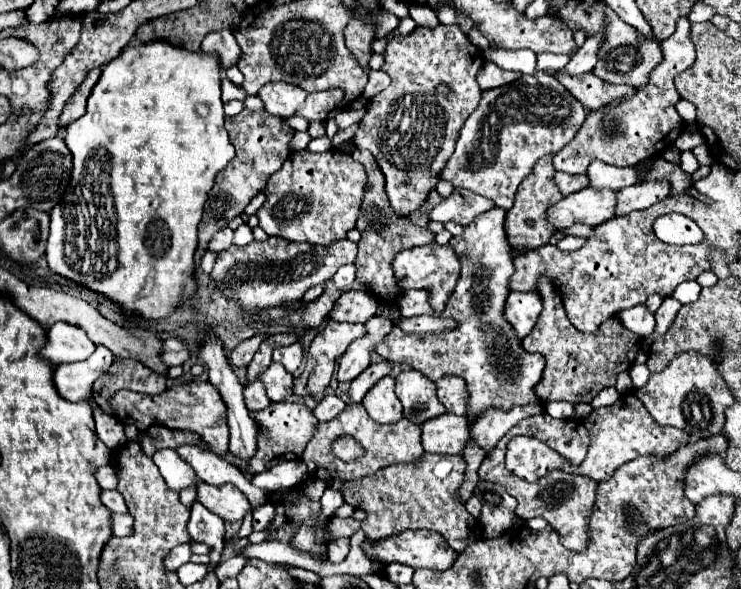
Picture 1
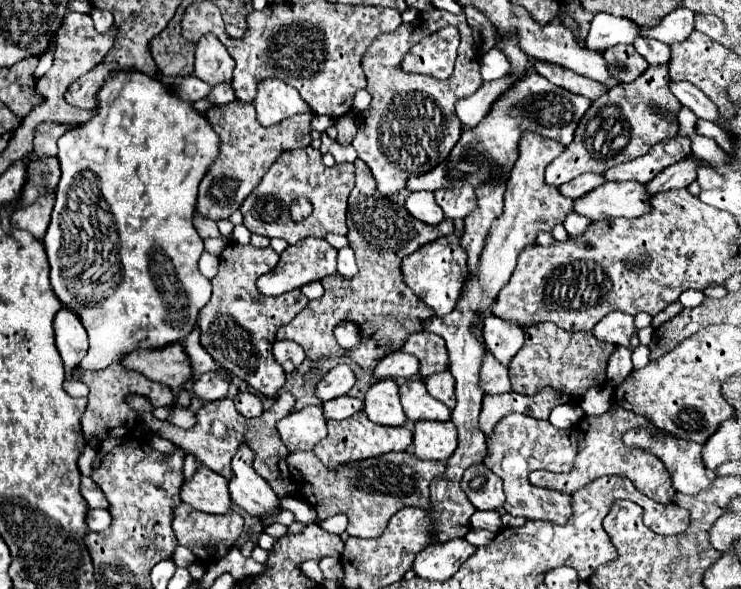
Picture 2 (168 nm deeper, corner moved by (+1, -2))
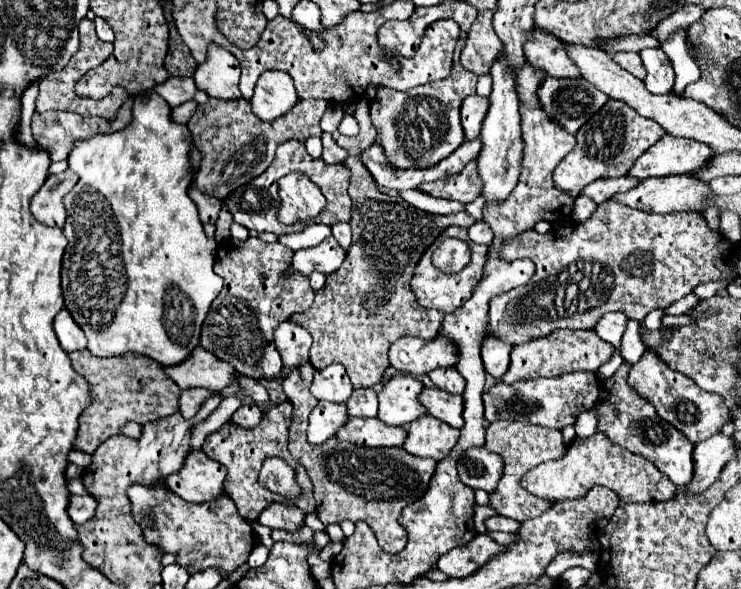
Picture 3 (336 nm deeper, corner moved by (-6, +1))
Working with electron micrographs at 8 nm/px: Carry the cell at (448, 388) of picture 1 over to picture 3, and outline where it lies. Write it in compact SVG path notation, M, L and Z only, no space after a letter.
M436 368L428 376L434 382L434 386L438 386L440 390L446 390L450 394L462 394L464 392L466 382L456 368Z

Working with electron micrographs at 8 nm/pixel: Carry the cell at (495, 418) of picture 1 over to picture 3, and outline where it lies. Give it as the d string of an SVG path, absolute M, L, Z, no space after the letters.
M570 372L558 378L536 378L520 380L516 384L496 382L484 396L484 410L488 422L498 420L524 420L530 424L540 424L552 430L562 430L574 424L578 414L592 408L598 400L600 380L594 372Z

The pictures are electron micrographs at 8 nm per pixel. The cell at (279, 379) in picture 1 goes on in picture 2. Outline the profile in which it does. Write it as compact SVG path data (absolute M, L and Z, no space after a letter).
M231 241L221 253L219 273L211 279L211 301L199 313L201 345L207 349L207 353L221 367L227 367L227 371L247 381L265 397L273 397L285 385L285 371L275 361L271 351L275 333L309 303L301 291L289 291L279 297L265 297L257 291L255 279L273 269L277 261L279 255L271 247L257 249L253 245L239 245Z

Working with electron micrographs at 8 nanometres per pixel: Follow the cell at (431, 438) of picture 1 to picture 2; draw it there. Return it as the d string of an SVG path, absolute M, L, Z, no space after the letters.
M421 421L413 429L413 455L447 461L457 449L457 429L451 421Z

